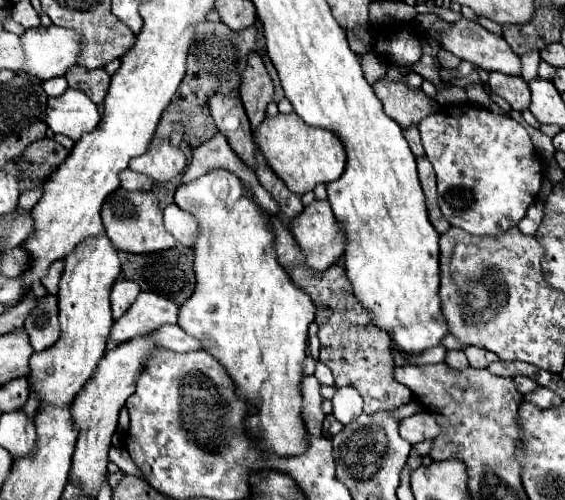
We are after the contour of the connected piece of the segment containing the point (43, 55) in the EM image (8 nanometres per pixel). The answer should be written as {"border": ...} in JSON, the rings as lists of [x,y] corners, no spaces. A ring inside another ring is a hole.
{"border":[[[57,25],[31,27],[23,33],[21,43],[25,49],[25,65],[21,67],[21,71],[37,75],[41,81],[65,75],[65,71],[77,63],[77,55],[81,51],[81,35],[77,31],[69,31]]]}

